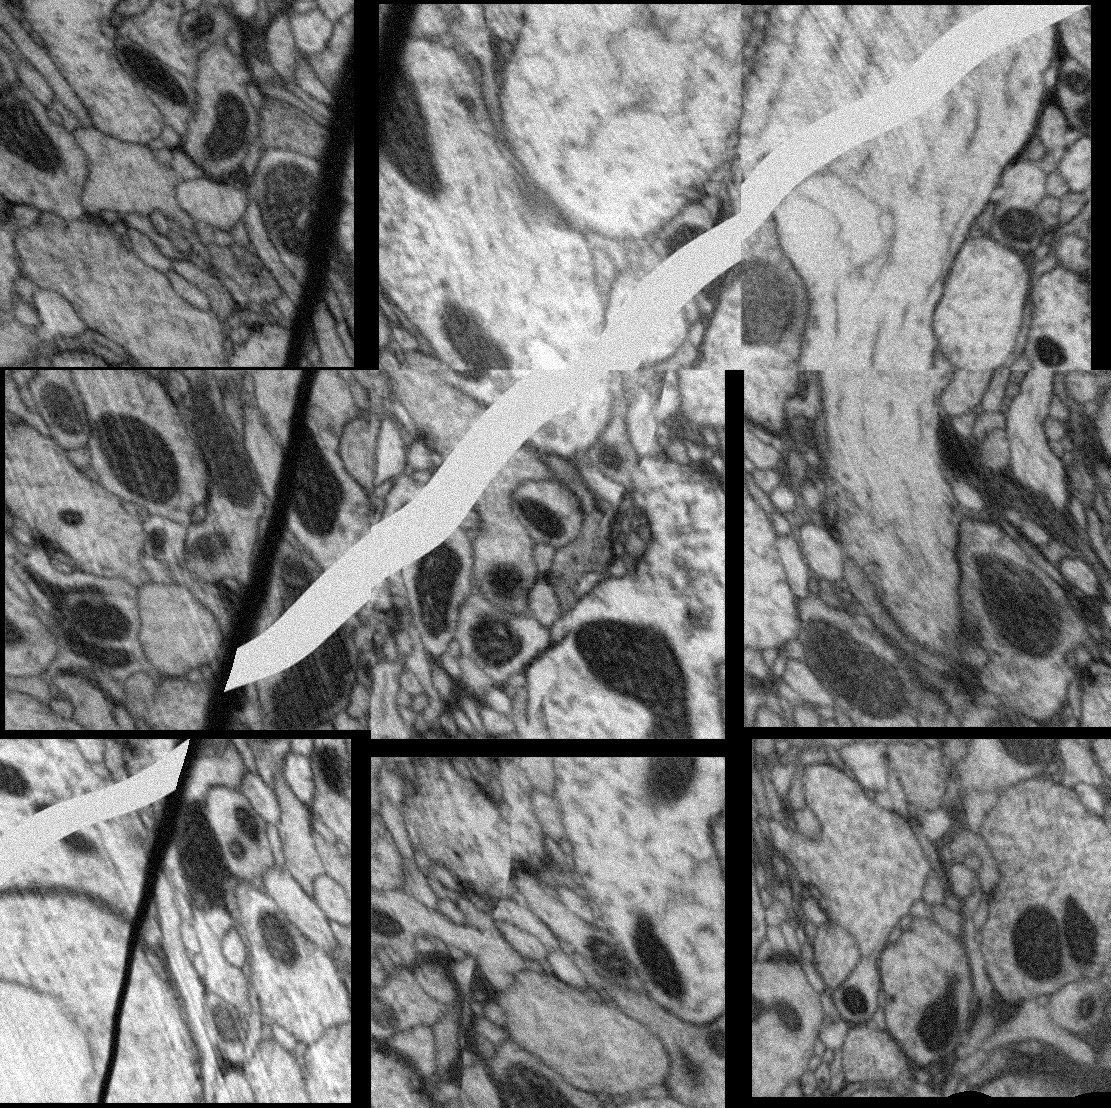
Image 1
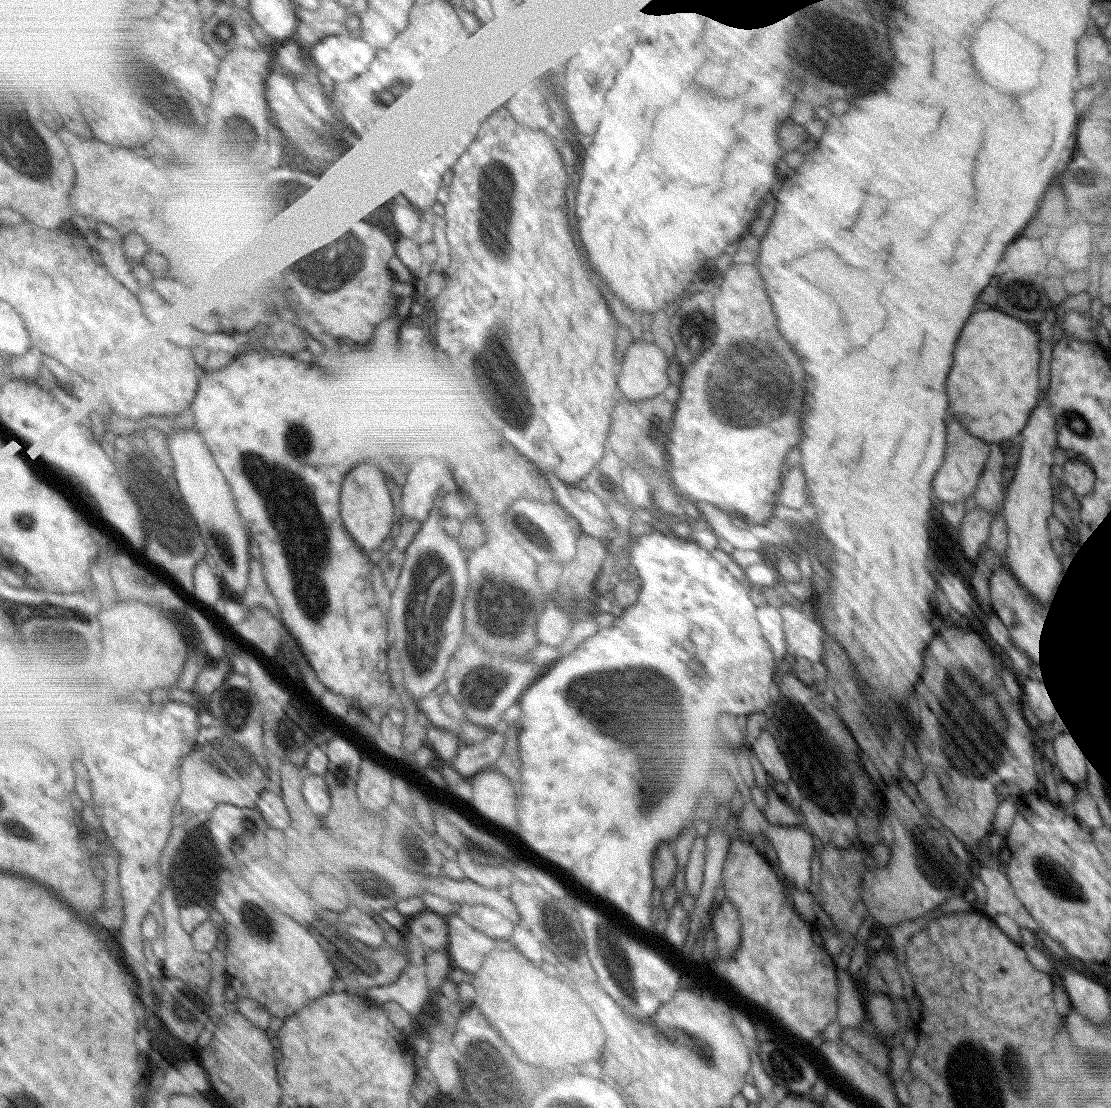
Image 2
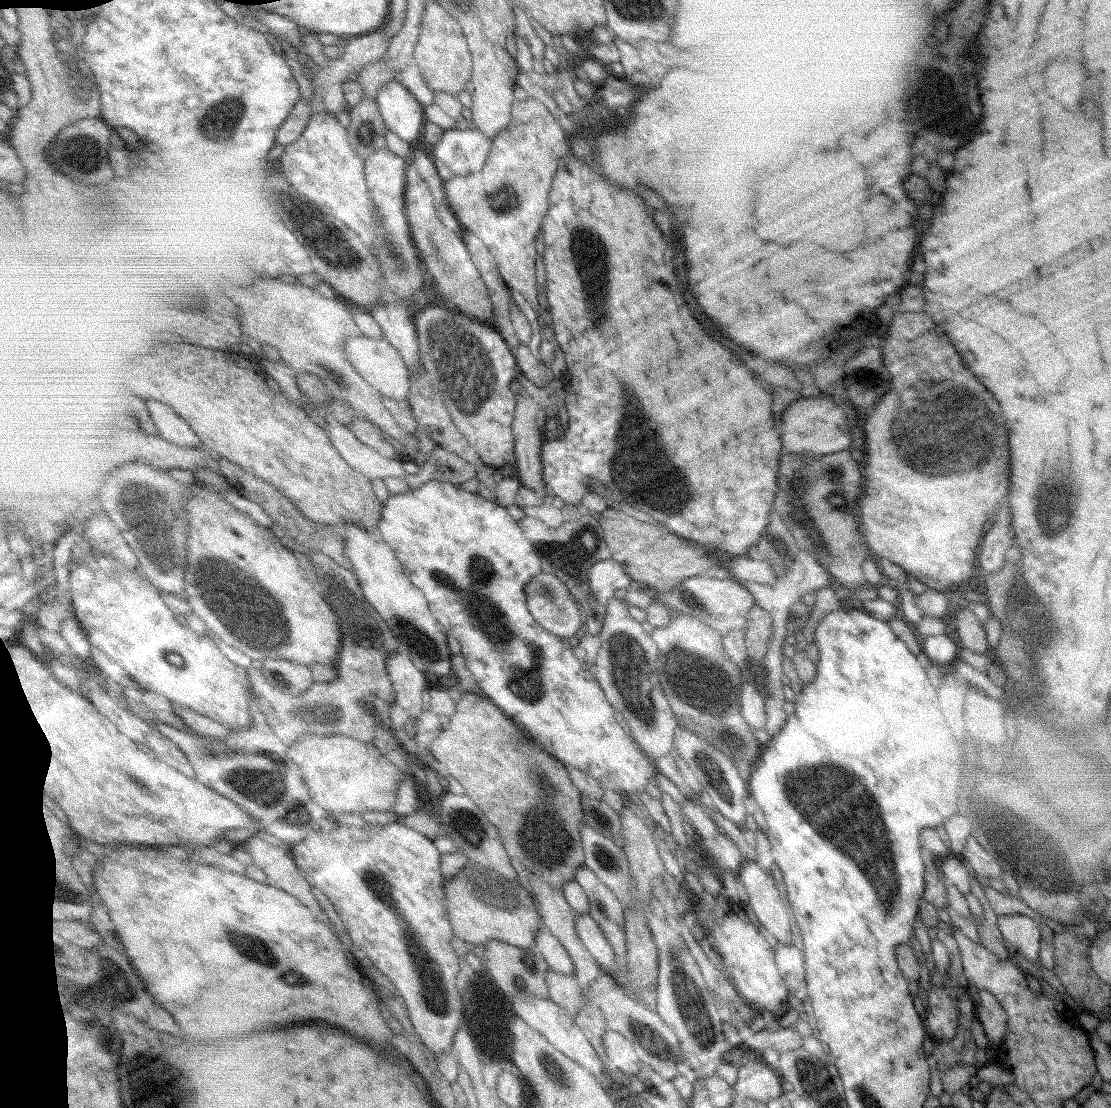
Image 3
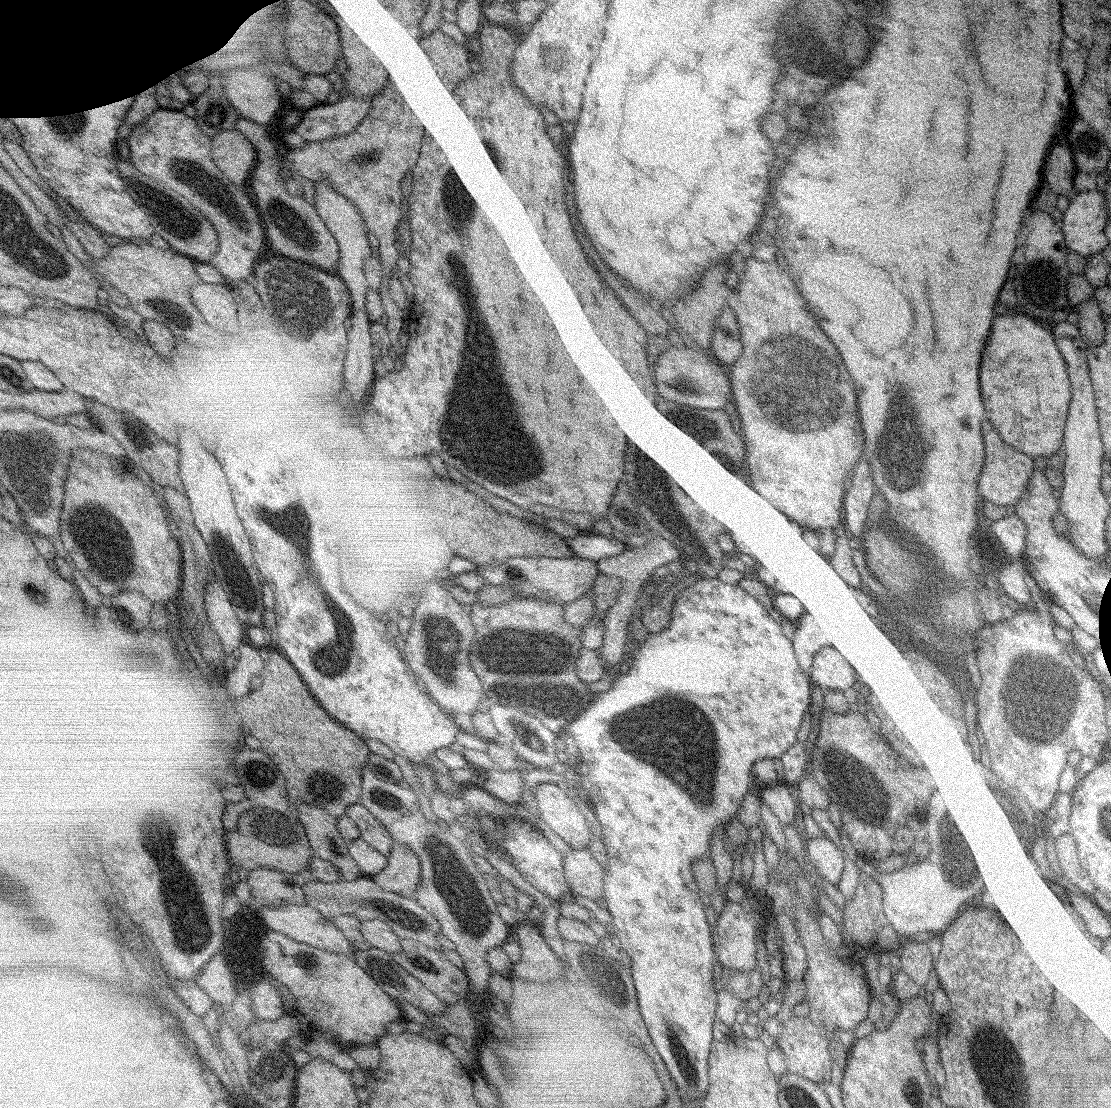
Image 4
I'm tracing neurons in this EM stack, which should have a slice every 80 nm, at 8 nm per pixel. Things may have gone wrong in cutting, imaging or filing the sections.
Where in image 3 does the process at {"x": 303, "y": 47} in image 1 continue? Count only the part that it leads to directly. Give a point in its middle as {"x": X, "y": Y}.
{"x": 462, "y": 152}

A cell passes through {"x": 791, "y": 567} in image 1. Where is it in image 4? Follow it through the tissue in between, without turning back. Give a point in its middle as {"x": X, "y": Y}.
{"x": 812, "y": 632}

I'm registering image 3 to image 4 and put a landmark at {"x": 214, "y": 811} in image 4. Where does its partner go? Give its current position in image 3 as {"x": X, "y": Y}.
{"x": 432, "y": 863}

